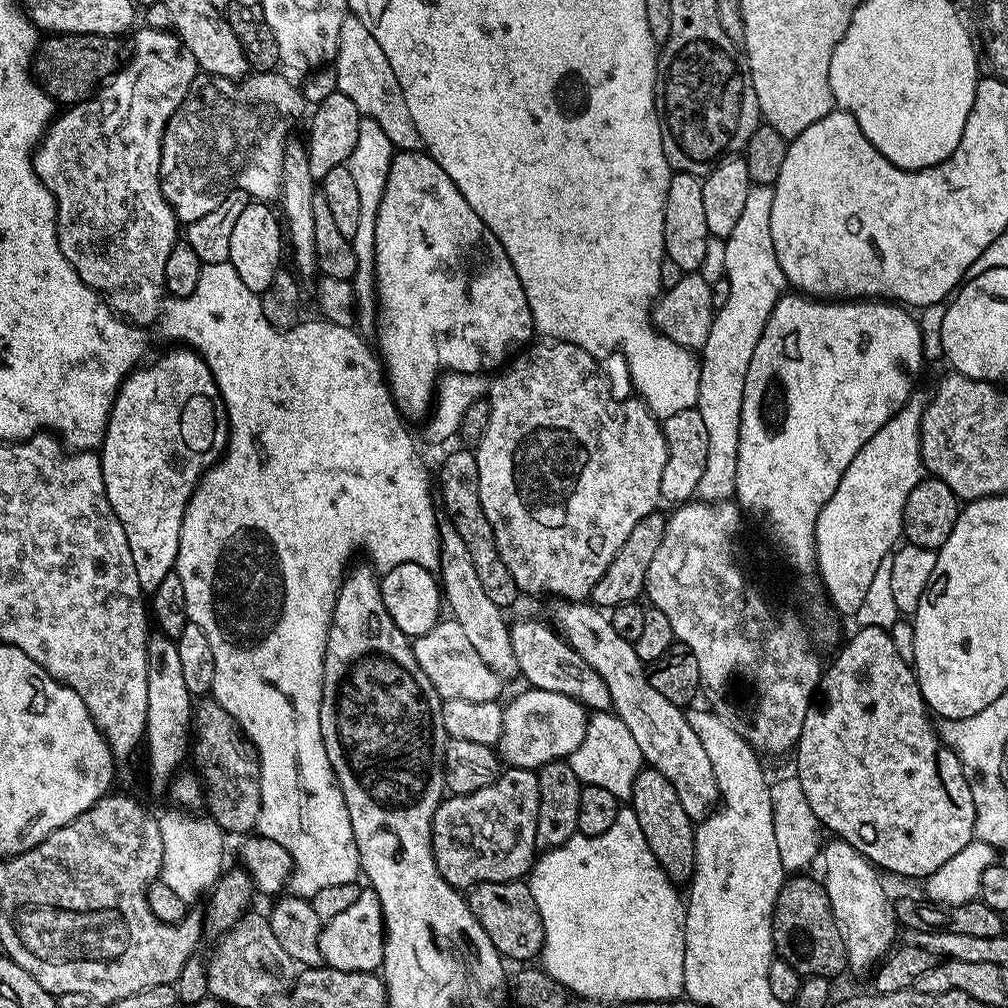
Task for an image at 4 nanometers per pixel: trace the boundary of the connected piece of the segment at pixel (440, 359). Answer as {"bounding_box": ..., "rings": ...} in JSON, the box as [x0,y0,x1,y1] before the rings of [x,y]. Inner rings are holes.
{"bounding_box":[374,150,534,417],"rings":[[[423,150],[397,151],[392,157],[390,174],[386,178],[386,190],[378,206],[378,218],[374,222],[374,254],[376,255],[378,333],[380,332],[378,352],[382,357],[382,367],[386,373],[388,386],[392,390],[392,399],[396,401],[396,407],[405,417],[420,416],[424,411],[425,413],[429,411],[434,400],[434,389],[443,373],[448,371],[487,373],[488,368],[499,369],[509,357],[519,353],[533,339],[534,325],[530,314],[530,302],[526,298],[526,290],[522,290],[522,282],[518,282],[518,274],[514,274],[514,266],[499,236],[495,236],[490,226],[486,226],[486,222],[482,222],[482,218],[478,218],[478,214],[470,210],[470,202],[466,202],[466,198],[462,198],[462,190],[458,190],[458,186],[450,182],[450,174],[446,174],[446,170],[442,170],[442,166],[438,166],[438,162],[434,162],[434,158]]]}

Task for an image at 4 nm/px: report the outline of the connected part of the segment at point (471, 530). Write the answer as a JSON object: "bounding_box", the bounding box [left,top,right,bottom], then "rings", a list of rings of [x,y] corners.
{"bounding_box":[438,448,522,610],"rings":[[[460,448],[452,452],[440,464],[440,484],[438,480],[438,498],[444,502],[444,508],[448,511],[447,523],[458,530],[462,542],[466,542],[466,551],[474,562],[474,571],[482,585],[482,590],[502,610],[508,607],[522,596],[520,588],[506,570],[506,562],[502,562],[502,554],[498,554],[498,546],[494,542],[494,530],[490,526],[490,518],[486,518],[486,510],[482,510],[482,494],[478,494],[478,462],[475,451]]]}

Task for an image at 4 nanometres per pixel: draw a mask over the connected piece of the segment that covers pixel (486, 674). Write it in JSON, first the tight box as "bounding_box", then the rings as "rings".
{"bounding_box":[412,619,502,702],"rings":[[[441,619],[440,623],[434,626],[434,630],[412,640],[412,649],[414,658],[418,658],[418,666],[422,666],[422,671],[426,673],[426,678],[430,678],[434,690],[438,690],[441,700],[462,698],[466,702],[490,702],[501,699],[502,677],[490,670],[486,662],[482,662],[478,650],[474,650],[456,620]]]}

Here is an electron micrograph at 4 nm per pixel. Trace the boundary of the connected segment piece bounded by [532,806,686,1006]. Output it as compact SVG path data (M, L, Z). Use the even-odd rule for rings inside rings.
M631 806L621 807L614 827L616 828L616 892L532 892L534 902L538 902L538 914L542 914L542 926L544 927L542 967L548 975L557 980L562 987L567 988L572 995L585 1000L599 1000L605 1005L620 1004L620 1006L624 1006L629 1000L679 1000L684 996L685 897L682 892L676 889L679 887L674 881L662 870L658 858L654 858L654 854L646 842L646 834L642 834L642 826L638 826L638 818Z

